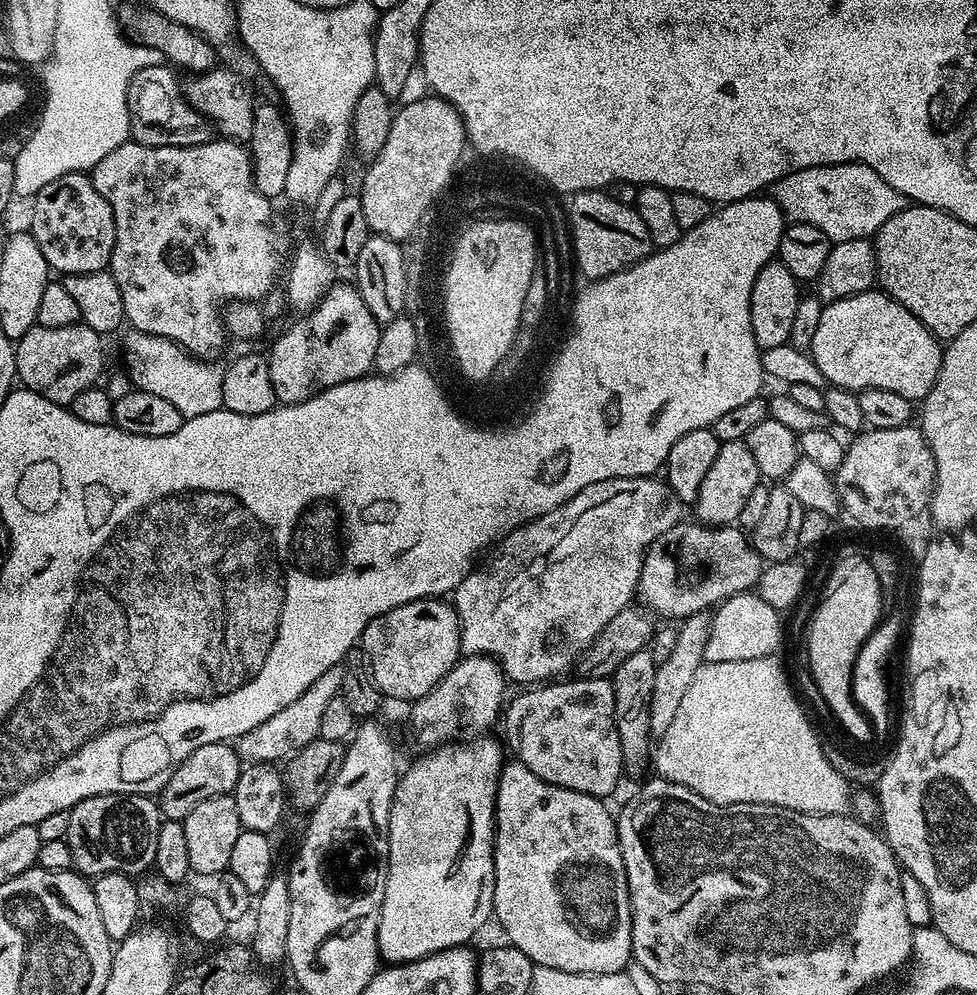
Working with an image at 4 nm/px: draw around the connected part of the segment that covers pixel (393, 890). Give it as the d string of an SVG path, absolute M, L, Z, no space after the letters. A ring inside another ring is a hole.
M476 734L473 740L461 739L441 747L425 751L408 769L399 773L394 798L390 806L390 826L388 827L388 873L386 874L386 894L382 902L382 914L378 918L378 950L385 965L409 964L426 958L447 948L459 948L469 943L468 939L493 915L494 902L494 842L496 841L496 795L500 772L506 763L504 752L492 734Z

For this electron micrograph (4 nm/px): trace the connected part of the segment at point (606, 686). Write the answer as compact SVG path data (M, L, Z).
M569 678L561 679L559 682L548 682L543 686L532 686L521 696L516 696L507 701L506 707L502 712L502 725L504 724L504 732L508 735L510 743L516 747L519 763L525 764L534 774L538 774L538 778L542 778L546 782L550 782L559 788L569 788L575 792L582 794L590 794L591 796L599 796L608 798L608 795L616 788L616 783L622 777L622 769L624 767L624 759L622 758L622 750L620 749L620 739L618 738L618 730L612 715L614 714L614 690L612 689L611 679L608 678L580 678L584 680L568 680Z

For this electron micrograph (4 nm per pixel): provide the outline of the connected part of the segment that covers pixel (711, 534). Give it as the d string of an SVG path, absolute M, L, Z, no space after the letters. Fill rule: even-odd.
M681 522L666 530L666 534L659 536L644 555L642 574L638 578L638 600L657 617L664 616L660 618L671 618L679 622L686 616L693 616L696 612L705 612L729 600L731 596L737 596L739 592L755 589L761 571L762 561L756 552L756 547L739 527Z

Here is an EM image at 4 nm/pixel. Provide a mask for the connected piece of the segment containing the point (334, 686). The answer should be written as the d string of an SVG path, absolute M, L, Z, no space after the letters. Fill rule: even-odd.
M340 666L326 670L326 674L322 674L322 678L318 678L318 682L314 682L314 686L306 690L306 694L294 698L290 706L278 710L278 714L262 722L262 726L254 726L254 730L239 736L234 747L240 753L241 761L254 764L272 764L279 762L278 760L284 762L301 752L311 740L317 739L322 726L322 714L326 711L330 698L340 695L344 674L345 669Z

